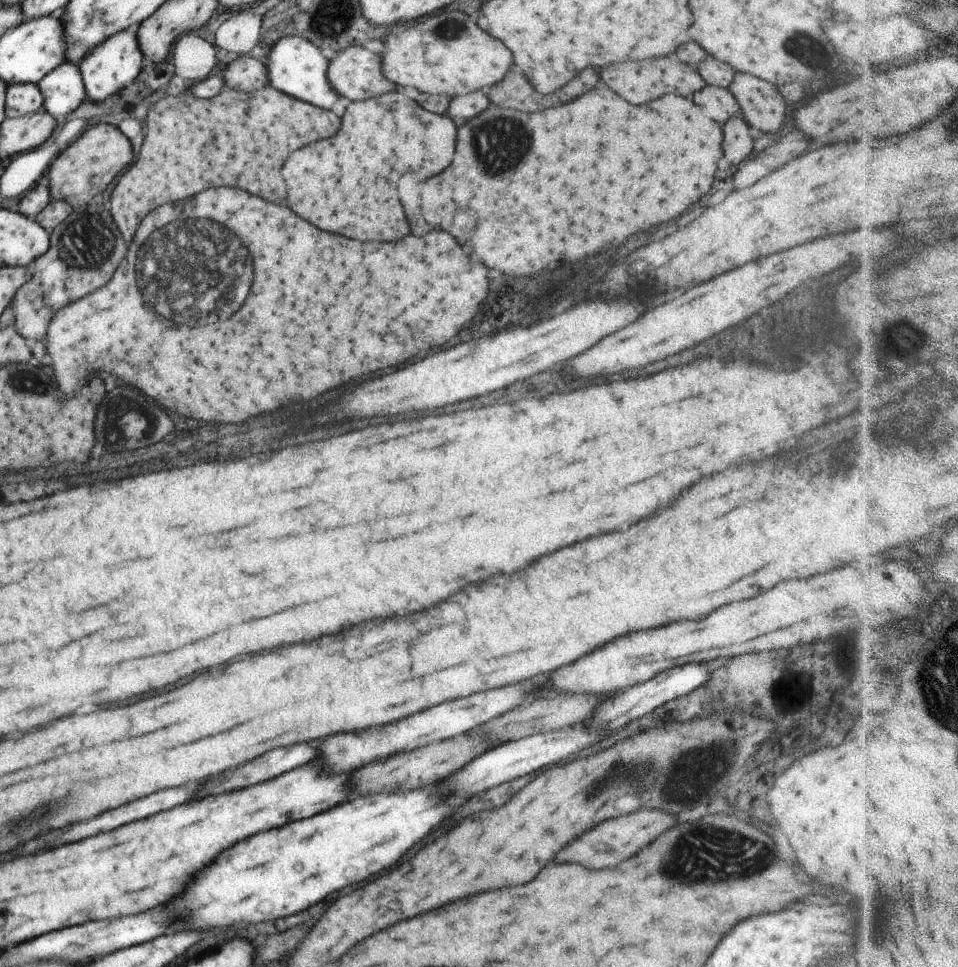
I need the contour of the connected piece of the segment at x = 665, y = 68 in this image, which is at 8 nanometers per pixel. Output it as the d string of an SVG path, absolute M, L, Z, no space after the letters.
M674 54L672 56L664 56L664 58L652 58L652 60L638 60L638 62L624 62L624 64L604 66L602 72L600 72L600 78L604 80L604 84L610 90L620 94L630 104L646 104L650 100L660 98L662 94L680 94L680 96L688 96L690 98L694 92L698 92L698 90L706 86L704 80L700 78L700 74L696 70L692 70L688 64L680 62Z

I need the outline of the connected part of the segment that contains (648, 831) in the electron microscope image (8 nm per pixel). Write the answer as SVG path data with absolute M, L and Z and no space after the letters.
M638 810L638 812L632 812L632 814L620 816L620 818L606 820L602 824L598 824L596 828L584 832L580 838L576 838L570 844L566 844L554 856L554 860L562 862L562 864L566 864L566 862L578 862L584 868L606 868L606 866L610 868L610 866L616 866L622 860L634 856L638 850L642 850L644 846L648 846L658 834L662 834L664 830L668 830L674 824L676 824L674 816L666 814L666 811Z

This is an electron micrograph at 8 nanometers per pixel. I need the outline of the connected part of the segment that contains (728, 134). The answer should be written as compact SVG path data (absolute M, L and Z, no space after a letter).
M743 116L729 118L723 125L724 156L730 164L740 164L752 152L753 139L750 126Z

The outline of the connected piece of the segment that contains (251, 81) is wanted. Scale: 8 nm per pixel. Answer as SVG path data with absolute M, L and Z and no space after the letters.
M240 55L240 58L228 63L222 72L224 84L232 90L254 92L269 82L267 66L248 55Z

